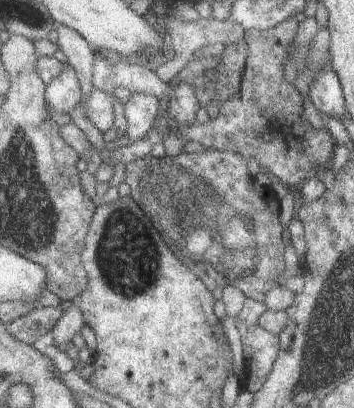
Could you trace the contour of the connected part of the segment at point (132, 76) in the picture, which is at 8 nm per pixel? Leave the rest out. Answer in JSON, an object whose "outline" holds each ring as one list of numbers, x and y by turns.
{"outline":[[101,51,95,54,92,82,95,89,107,93,114,93,117,88,123,86,129,88,132,93,155,94,161,100,170,96,173,90,173,87,161,80,149,66,137,65,128,59,113,62,105,58]]}

